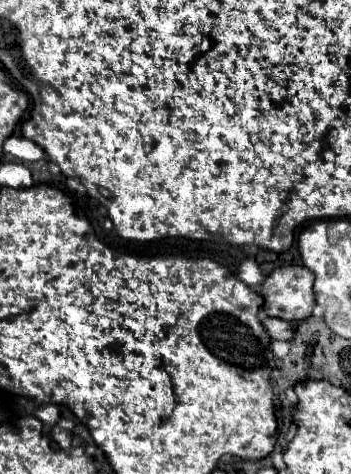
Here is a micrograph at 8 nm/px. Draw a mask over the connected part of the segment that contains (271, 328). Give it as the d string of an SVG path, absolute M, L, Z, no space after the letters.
M266 317L262 319L262 325L266 327L266 333L272 339L280 339L280 341L290 341L294 335L294 325L290 321L282 321L282 319L272 319Z

